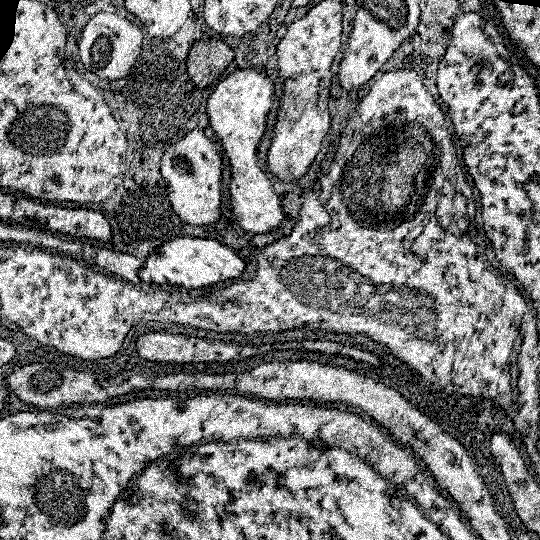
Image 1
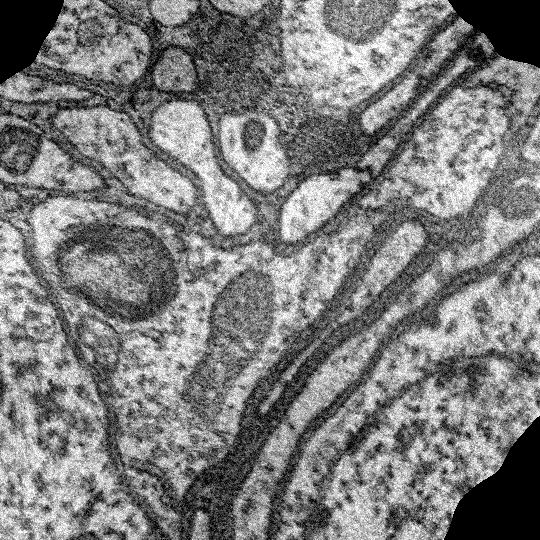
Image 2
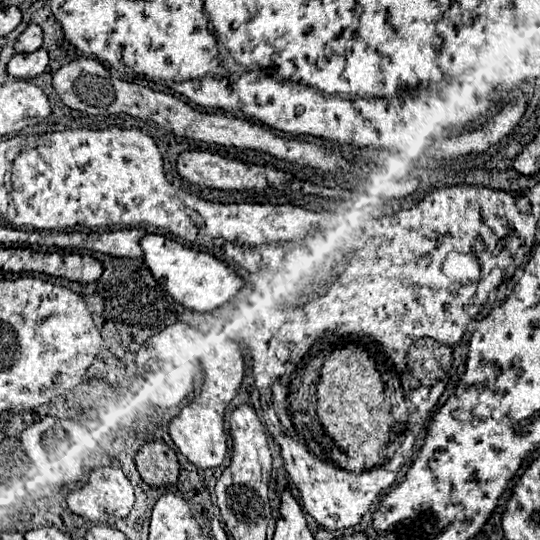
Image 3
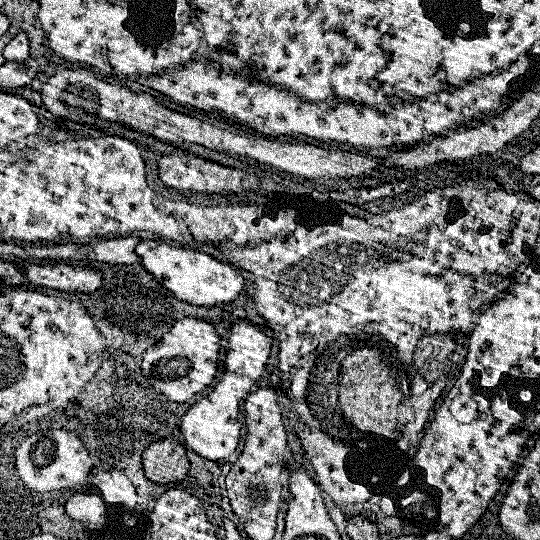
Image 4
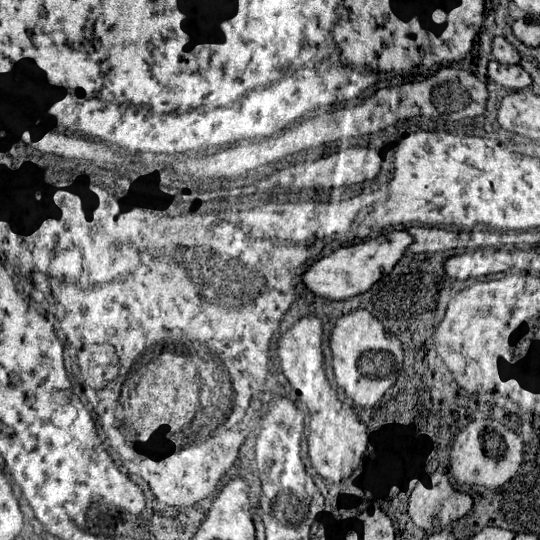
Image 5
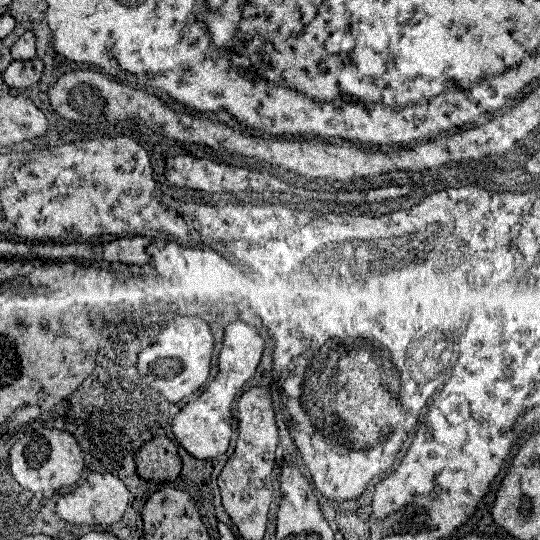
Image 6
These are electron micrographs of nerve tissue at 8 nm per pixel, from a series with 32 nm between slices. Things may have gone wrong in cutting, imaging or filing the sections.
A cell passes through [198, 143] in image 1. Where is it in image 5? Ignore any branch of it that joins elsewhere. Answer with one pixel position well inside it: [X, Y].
[362, 355]

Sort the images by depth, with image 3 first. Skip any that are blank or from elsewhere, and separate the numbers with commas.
3, 5, 4, 6, 2, 1

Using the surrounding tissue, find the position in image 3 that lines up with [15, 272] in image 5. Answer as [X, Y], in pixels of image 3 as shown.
[514, 275]

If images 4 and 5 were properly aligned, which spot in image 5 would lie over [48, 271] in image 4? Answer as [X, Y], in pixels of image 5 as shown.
[496, 256]

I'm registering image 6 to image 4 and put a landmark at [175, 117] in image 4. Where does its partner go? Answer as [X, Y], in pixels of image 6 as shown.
[183, 117]

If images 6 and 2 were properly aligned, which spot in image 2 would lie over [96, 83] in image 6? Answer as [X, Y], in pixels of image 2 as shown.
[528, 221]

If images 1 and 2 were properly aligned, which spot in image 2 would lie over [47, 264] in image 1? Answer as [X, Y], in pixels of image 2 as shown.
[441, 115]

